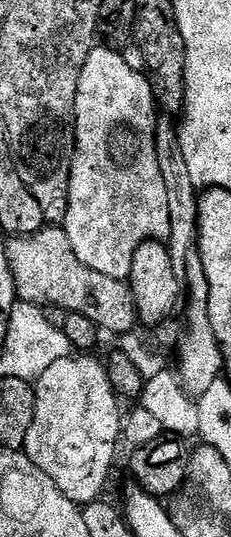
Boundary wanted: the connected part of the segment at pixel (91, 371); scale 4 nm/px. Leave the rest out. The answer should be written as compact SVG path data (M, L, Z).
M73 353L68 359L55 361L47 373L36 380L37 404L31 429L27 429L27 441L23 448L26 457L70 499L73 503L84 505L95 503L102 498L101 490L109 479L109 470L113 467L113 458L117 455L117 443L122 442L123 410L119 397L113 391L111 381L105 372L105 364L89 353Z

